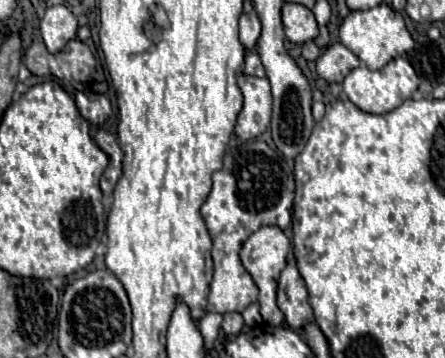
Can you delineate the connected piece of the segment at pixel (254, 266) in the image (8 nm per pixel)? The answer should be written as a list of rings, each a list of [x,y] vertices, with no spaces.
[[[264,226],[258,232],[254,232],[242,246],[240,252],[240,260],[242,266],[248,270],[248,274],[252,276],[252,280],[256,282],[256,286],[260,288],[260,296],[258,296],[258,304],[260,304],[260,314],[264,318],[264,322],[268,322],[270,326],[284,326],[286,318],[282,314],[282,310],[276,306],[276,286],[278,286],[278,276],[286,266],[286,258],[290,252],[290,240],[286,238],[286,234],[278,228],[278,226]]]

